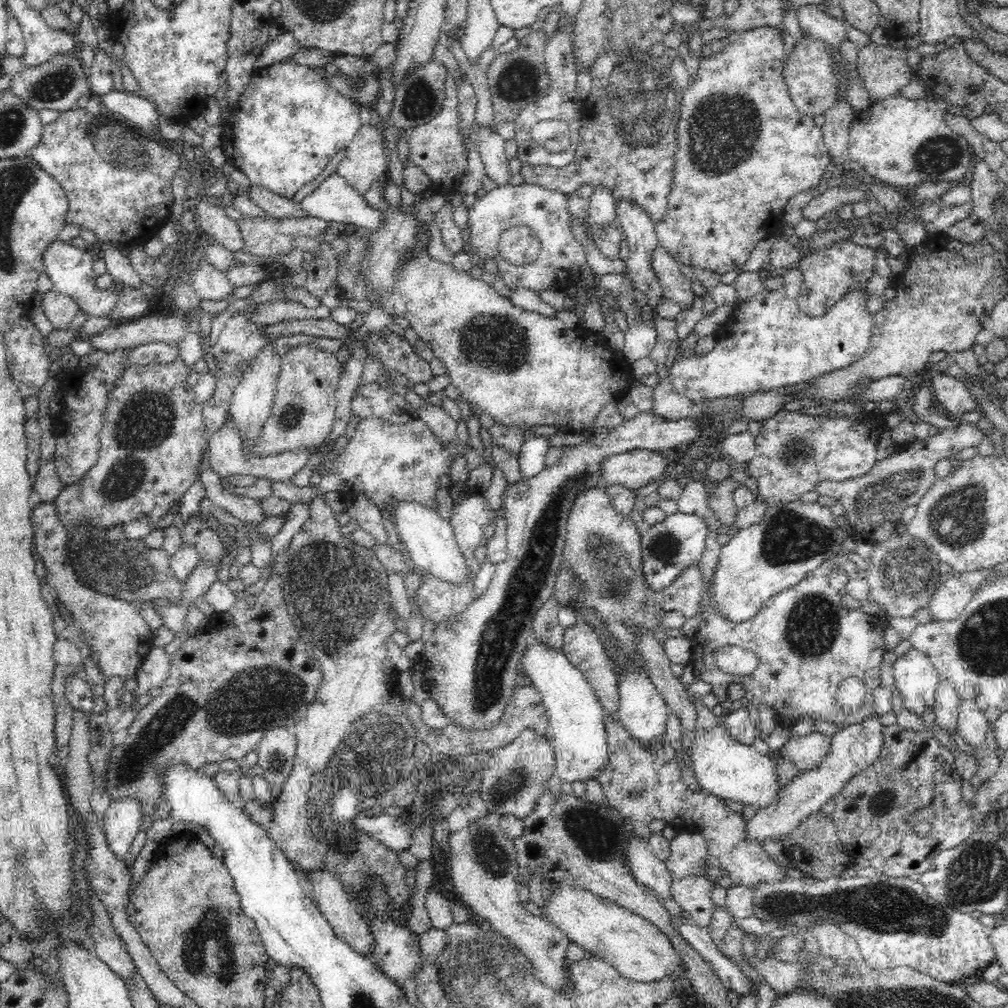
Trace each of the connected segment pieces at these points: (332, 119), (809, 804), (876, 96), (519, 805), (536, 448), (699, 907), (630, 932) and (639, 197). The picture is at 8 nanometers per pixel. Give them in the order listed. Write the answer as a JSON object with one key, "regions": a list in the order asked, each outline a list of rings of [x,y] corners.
{"regions":[[[[291,56],[282,59],[280,62],[276,62],[269,67],[258,68],[256,72],[251,76],[251,81],[248,83],[246,90],[240,95],[236,104],[232,108],[232,113],[222,125],[223,132],[221,134],[221,148],[225,154],[228,163],[231,163],[234,167],[240,169],[250,180],[251,184],[256,186],[267,188],[278,195],[285,196],[291,199],[300,188],[304,188],[308,182],[312,182],[322,170],[326,168],[328,162],[331,158],[338,154],[341,148],[346,148],[352,139],[359,132],[361,126],[363,125],[360,117],[360,111],[362,110],[358,104],[351,101],[348,97],[338,93],[335,89],[328,84],[326,80],[326,75],[328,74],[324,69],[321,68],[311,68],[308,66],[300,65],[291,60]]],[[[873,713],[869,717],[866,716],[862,723],[840,728],[832,737],[833,744],[825,760],[820,762],[820,766],[797,775],[786,784],[779,802],[749,818],[745,822],[745,837],[761,846],[764,840],[778,841],[788,836],[790,832],[794,832],[808,818],[808,814],[814,814],[827,801],[836,797],[852,777],[871,766],[882,753],[885,726],[880,724],[880,718],[878,713]]],[[[871,43],[858,51],[856,73],[873,101],[898,95],[915,71],[906,62],[903,47],[891,48]]],[[[527,729],[520,733],[520,736],[506,747],[500,747],[488,756],[485,778],[481,780],[481,798],[487,812],[503,814],[505,818],[516,817],[524,819],[533,809],[534,804],[538,804],[538,797],[548,790],[548,782],[556,774],[556,756],[552,741],[549,736],[536,737],[532,729]]],[[[526,435],[521,452],[518,454],[522,479],[528,480],[545,469],[545,456],[549,448],[548,436]]],[[[705,874],[680,877],[670,882],[671,903],[674,908],[686,911],[701,927],[708,927],[715,911],[711,899],[712,879]]],[[[563,887],[547,895],[544,917],[564,931],[570,942],[606,961],[624,978],[634,982],[656,982],[664,976],[681,976],[685,972],[682,957],[672,947],[670,939],[646,917],[602,898],[594,893]]],[[[608,51],[604,52],[601,56],[598,56],[598,59],[590,69],[588,70],[589,75],[592,78],[592,84],[590,87],[590,93],[588,95],[588,100],[585,100],[585,104],[590,106],[590,112],[588,112],[588,116],[590,116],[590,120],[594,122],[594,128],[590,130],[588,128],[588,132],[594,132],[594,134],[580,134],[580,144],[577,144],[576,158],[570,162],[570,164],[566,164],[564,168],[554,168],[554,167],[546,167],[546,166],[532,166],[531,164],[526,164],[525,162],[521,162],[519,173],[522,175],[524,182],[526,184],[533,184],[534,186],[544,187],[551,191],[560,191],[566,194],[572,194],[574,190],[578,190],[580,186],[584,186],[584,184],[588,184],[588,186],[592,186],[592,188],[598,188],[598,186],[605,186],[609,188],[609,191],[612,193],[615,202],[620,202],[620,200],[630,200],[630,203],[638,204],[638,207],[641,207],[641,210],[645,212],[647,216],[651,219],[654,226],[658,224],[658,222],[662,222],[662,220],[666,219],[666,216],[669,214],[669,195],[670,190],[672,190],[672,180],[673,180],[673,171],[674,171],[674,156],[677,152],[677,128],[678,128],[678,118],[680,116],[680,110],[682,110],[682,98],[676,98],[676,100],[680,100],[678,102],[678,106],[676,108],[668,108],[666,104],[672,104],[672,98],[674,98],[674,92],[676,92],[676,96],[680,94],[680,90],[676,88],[676,84],[672,86],[672,78],[670,78],[670,68],[672,68],[673,59],[668,58],[666,55],[663,55],[661,58],[655,58],[649,52],[648,53],[625,53],[616,52],[616,51]]]]}

